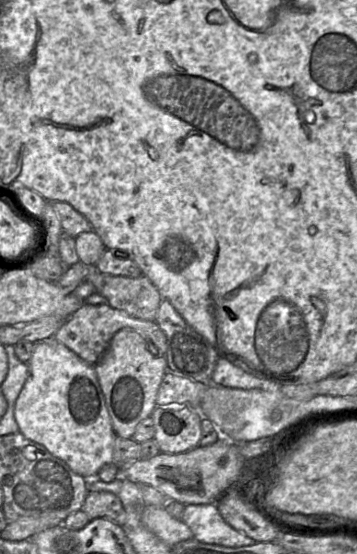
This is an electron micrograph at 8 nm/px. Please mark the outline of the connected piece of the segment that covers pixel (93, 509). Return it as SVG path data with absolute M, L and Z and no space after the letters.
M88 492L81 508L90 520L106 518L122 527L126 519L126 513L118 495L111 492Z

